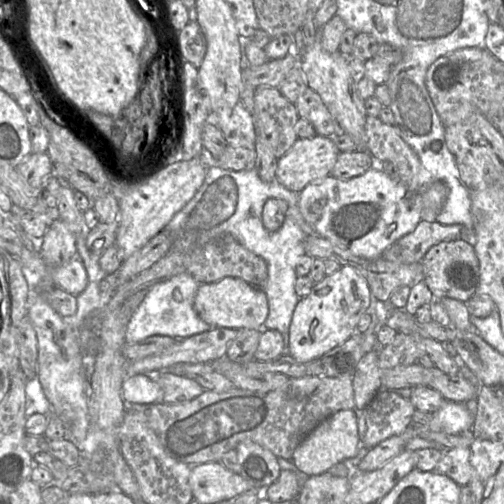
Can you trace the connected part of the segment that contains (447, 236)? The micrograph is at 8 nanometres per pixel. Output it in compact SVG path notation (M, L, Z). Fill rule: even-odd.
M421 220L414 231L396 241L400 247L401 261L407 264L421 262L427 251L443 241L453 241L465 235L459 224L443 225L436 221Z

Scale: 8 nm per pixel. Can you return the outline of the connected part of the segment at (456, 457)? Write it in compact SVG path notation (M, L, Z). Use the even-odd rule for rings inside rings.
M457 447L445 451L432 472L449 477L459 486L467 486L473 476L469 447Z

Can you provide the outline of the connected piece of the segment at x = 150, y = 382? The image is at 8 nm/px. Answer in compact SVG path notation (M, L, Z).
M128 375L122 382L122 398L125 403L149 404L161 402L163 390L156 375Z

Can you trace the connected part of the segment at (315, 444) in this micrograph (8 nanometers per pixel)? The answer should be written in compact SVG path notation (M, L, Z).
M341 410L324 419L305 437L296 448L292 460L300 471L311 477L324 474L337 463L354 457L359 448L360 439L355 411Z

